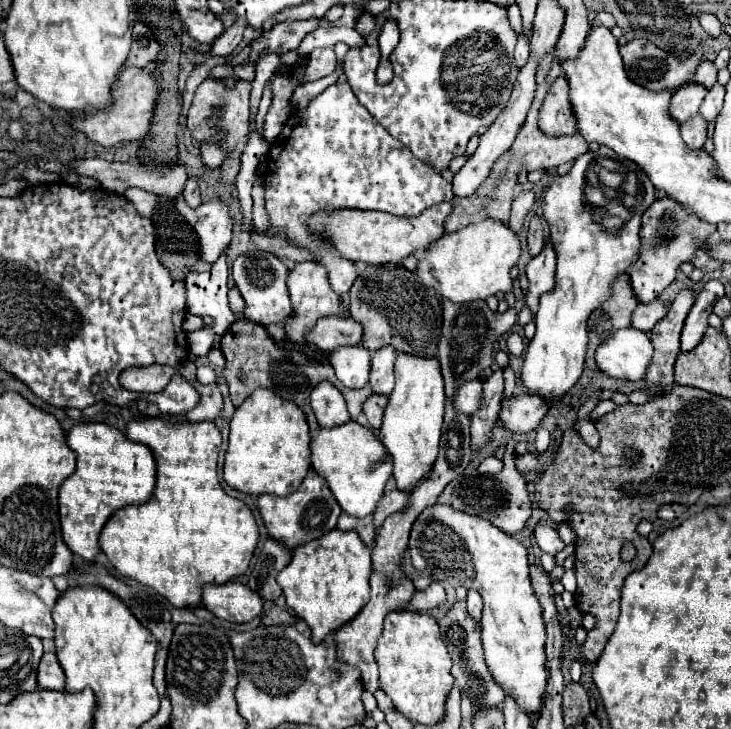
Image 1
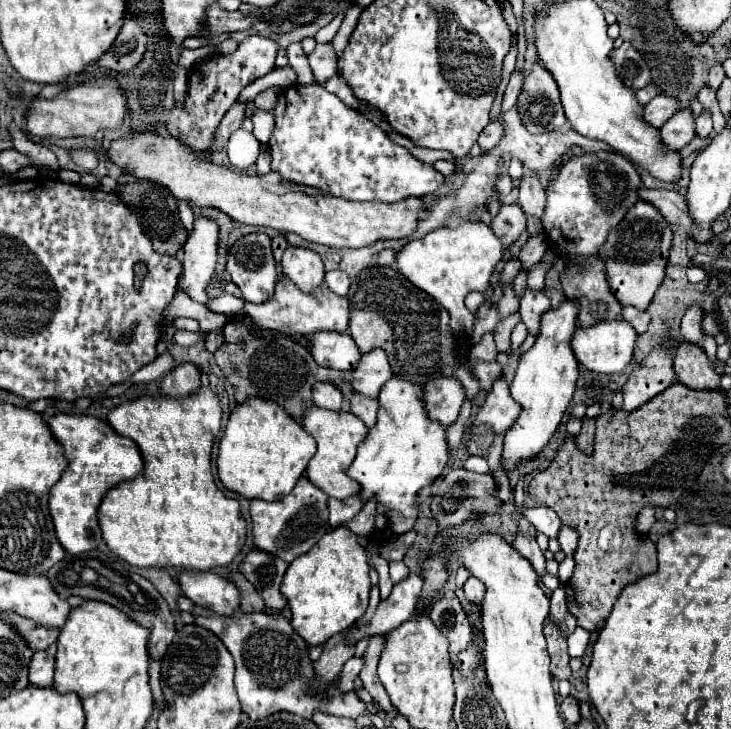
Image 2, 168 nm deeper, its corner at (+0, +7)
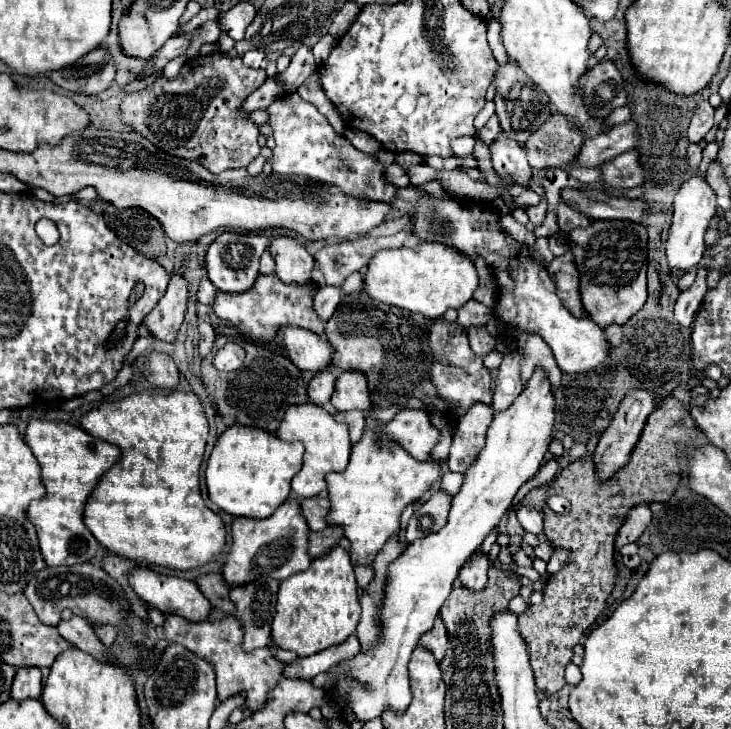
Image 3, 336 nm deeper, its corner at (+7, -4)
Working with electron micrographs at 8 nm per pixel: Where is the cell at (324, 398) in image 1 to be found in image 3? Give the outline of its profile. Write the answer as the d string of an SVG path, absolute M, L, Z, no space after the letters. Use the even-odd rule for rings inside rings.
M332 366L316 372L308 384L308 396L310 402L314 404L324 404L330 400L332 392L334 392L334 384L336 384L336 372L332 370Z

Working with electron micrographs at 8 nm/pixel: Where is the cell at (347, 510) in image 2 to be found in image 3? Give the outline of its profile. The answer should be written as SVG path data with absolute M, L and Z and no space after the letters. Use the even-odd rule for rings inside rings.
M314 496L314 498L302 498L300 500L300 508L302 508L302 516L306 518L306 524L310 530L324 530L328 528L326 524L326 512L328 512L328 496Z

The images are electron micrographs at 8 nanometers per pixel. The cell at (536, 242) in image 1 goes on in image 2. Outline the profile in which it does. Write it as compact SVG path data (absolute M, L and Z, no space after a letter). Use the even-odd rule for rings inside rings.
M523 173L519 185L519 207L525 215L541 221L545 211L545 189L535 173Z

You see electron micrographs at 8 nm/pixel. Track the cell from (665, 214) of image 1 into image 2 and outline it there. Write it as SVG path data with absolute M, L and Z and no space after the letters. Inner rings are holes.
M639 201L629 209L625 221L605 241L605 267L609 273L609 285L621 305L633 305L637 309L647 309L655 291L665 279L665 267L673 247L671 225L661 217L661 213L647 201Z

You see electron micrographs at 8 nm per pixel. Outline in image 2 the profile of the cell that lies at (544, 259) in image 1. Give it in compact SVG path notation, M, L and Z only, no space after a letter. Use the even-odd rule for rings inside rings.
M527 289L521 297L521 307L519 307L519 313L521 313L521 321L527 325L529 333L537 335L539 331L539 319L541 315L551 307L551 301L549 297L545 295L545 291L535 291L535 289Z

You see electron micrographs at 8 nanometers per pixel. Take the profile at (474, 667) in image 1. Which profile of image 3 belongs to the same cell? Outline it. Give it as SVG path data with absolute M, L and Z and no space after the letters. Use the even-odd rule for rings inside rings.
M438 616L434 620L434 626L430 632L426 632L422 638L420 638L420 644L422 648L426 648L430 654L434 654L434 658L440 662L442 656L446 654L446 648L448 648L448 636L446 636L446 626L442 624L442 618Z

